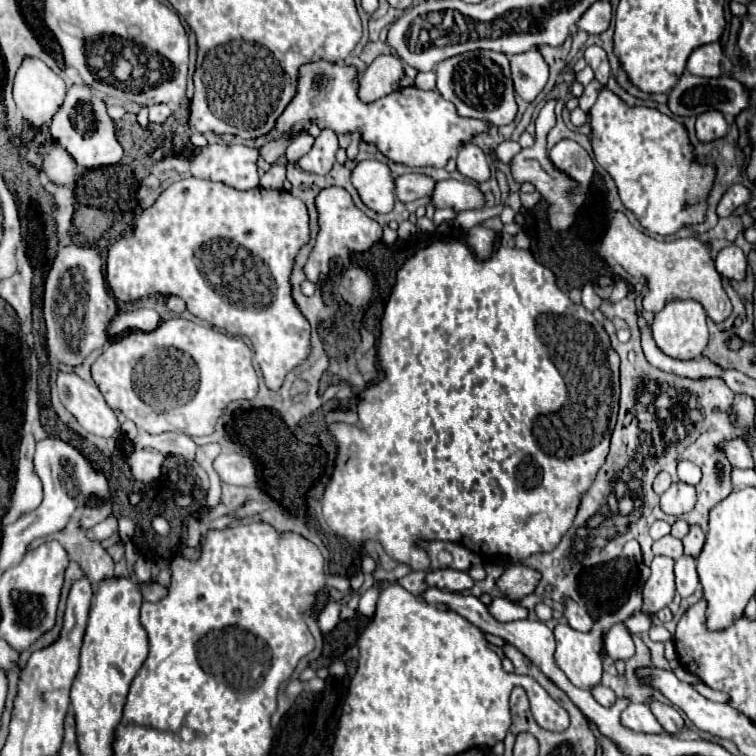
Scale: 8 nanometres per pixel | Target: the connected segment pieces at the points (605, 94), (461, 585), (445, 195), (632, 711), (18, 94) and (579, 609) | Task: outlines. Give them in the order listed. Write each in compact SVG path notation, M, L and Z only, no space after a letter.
M602 88L588 114L596 162L612 176L620 200L648 232L670 236L684 226L706 220L708 194L716 180L716 168L696 158L684 124L656 108L628 106L608 88Z
M440 568L426 574L426 584L442 588L442 590L462 592L462 590L470 590L474 580L466 572L460 572L454 568Z
M440 180L436 182L432 194L434 208L452 208L452 210L478 210L484 206L484 196L478 186L458 180Z
M630 702L628 708L622 712L622 724L634 732L652 732L652 734L664 734L664 728L652 714L648 704Z
M24 56L14 76L14 102L24 120L32 126L50 122L60 102L64 102L64 94L64 80L46 62Z
M564 598L564 618L568 622L570 628L574 630L580 630L580 632L588 632L592 628L592 622L590 622L590 616L586 612L584 606L576 604L572 598Z

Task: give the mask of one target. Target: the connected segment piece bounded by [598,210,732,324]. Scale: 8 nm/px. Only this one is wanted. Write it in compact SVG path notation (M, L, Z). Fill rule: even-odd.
M616 210L612 212L606 236L600 240L598 256L604 258L608 266L620 264L630 276L646 278L648 294L642 300L644 310L656 312L664 306L668 298L676 296L676 298L696 298L704 306L708 318L716 324L724 322L732 312L730 298L726 296L722 286L722 276L718 274L714 260L710 258L710 244L702 242L700 238L680 238L674 242L658 242L646 236L644 232L636 230L628 222L626 214Z

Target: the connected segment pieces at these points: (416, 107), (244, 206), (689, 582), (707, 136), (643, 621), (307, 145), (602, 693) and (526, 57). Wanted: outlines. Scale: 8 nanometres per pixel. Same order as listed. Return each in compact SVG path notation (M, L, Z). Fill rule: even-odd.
M316 60L300 66L298 72L298 88L296 96L292 102L286 106L282 116L278 116L274 128L270 130L270 138L278 140L284 132L292 130L296 124L312 122L320 130L330 128L338 136L340 134L354 134L358 132L360 138L368 144L374 144L388 160L396 164L404 164L410 168L424 168L424 166L434 166L434 168L444 168L450 158L456 158L460 148L470 142L476 134L488 134L492 124L486 120L478 118L464 118L458 114L456 106L450 100L444 100L444 96L438 90L422 90L418 86L406 86L390 94L390 98L380 98L374 102L362 102L358 98L358 70L354 66L348 66L344 62L326 62L326 60Z
M186 178L168 186L154 206L146 208L134 234L110 246L106 258L106 282L116 300L134 302L146 294L180 296L188 310L234 336L250 338L264 382L278 390L290 370L304 364L312 352L310 322L292 298L290 274L296 254L310 240L310 216L306 204L286 190L252 188L240 192L212 180Z
M682 556L676 560L676 592L682 596L682 598L688 598L694 594L696 586L698 586L698 572L696 572L696 560L694 558L688 558L688 556Z
M708 110L696 120L696 136L702 142L710 142L714 138L722 138L728 132L728 122L718 110Z
M636 610L630 618L624 620L624 626L626 626L632 634L642 634L642 632L648 632L648 628L650 628L650 618L646 618L646 614L642 614L640 610Z
M300 134L296 140L292 140L292 144L286 148L286 158L288 162L296 162L300 156L304 156L308 150L312 148L312 136L308 134Z
M594 686L592 688L592 696L602 704L602 706L612 706L616 702L616 694L614 690L606 688L606 686Z
M532 48L528 52L510 56L510 64L512 64L512 80L516 94L522 96L526 102L532 102L546 86L548 62L538 52L538 48Z

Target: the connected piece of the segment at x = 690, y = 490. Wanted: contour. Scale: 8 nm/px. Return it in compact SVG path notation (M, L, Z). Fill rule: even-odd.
M672 484L662 496L660 496L660 508L666 514L674 514L674 516L682 516L686 512L690 512L696 504L696 492L694 486L688 484Z

